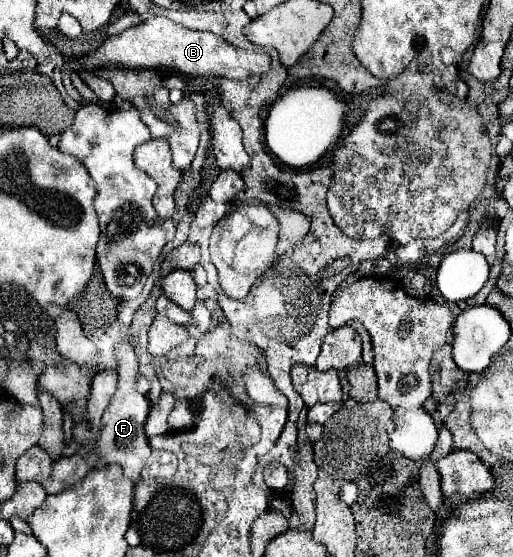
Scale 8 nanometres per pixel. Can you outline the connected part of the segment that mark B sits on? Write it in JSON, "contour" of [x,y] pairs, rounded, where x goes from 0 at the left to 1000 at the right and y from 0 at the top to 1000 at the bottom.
{"contour":[[[288,31],[281,41],[246,52],[226,66],[211,66],[187,95],[164,102],[168,120],[261,120],[261,124],[343,124],[366,135],[425,135],[456,145],[476,145],[491,135],[515,135],[526,124],[526,102],[519,92],[480,92],[448,81],[437,66],[402,56],[370,56],[327,31]]]}

